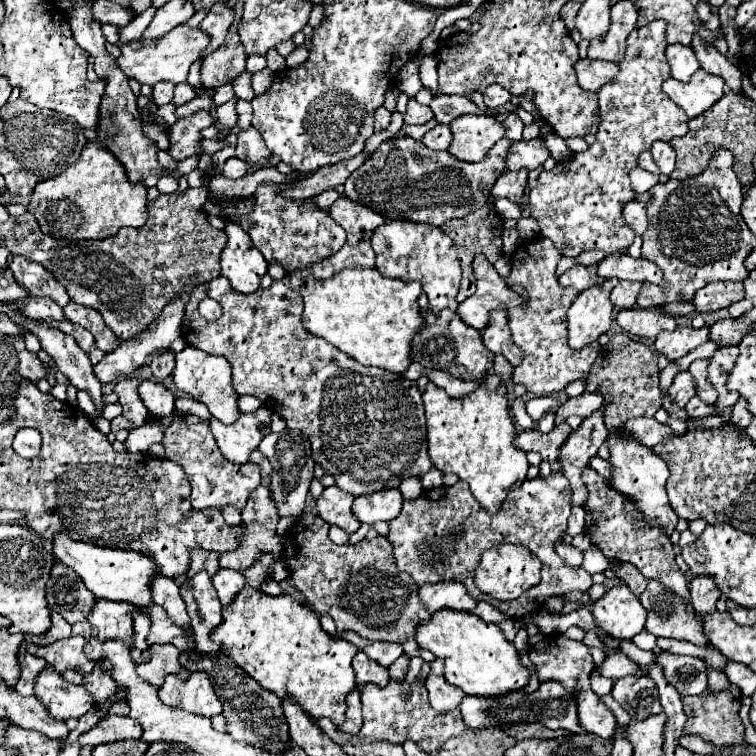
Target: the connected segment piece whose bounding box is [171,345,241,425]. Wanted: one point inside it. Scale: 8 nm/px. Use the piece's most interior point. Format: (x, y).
(207, 378)

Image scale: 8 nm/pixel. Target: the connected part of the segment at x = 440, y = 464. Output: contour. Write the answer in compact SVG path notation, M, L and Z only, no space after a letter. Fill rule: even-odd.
M487 373L481 385L469 393L463 399L449 397L441 387L435 383L427 383L427 389L423 393L423 405L425 405L425 417L427 417L427 445L429 445L429 457L433 465L443 473L455 473L463 481L469 483L473 497L479 501L483 509L489 513L497 513L507 493L515 487L519 487L525 481L525 473L529 469L529 463L525 459L525 453L513 445L513 439L517 435L513 419L509 415L509 403L507 403L507 385L503 379L495 373Z

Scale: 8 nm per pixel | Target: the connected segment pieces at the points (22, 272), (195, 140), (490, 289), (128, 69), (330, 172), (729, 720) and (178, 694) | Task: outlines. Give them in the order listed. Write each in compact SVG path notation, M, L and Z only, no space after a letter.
M11 255L9 257L9 267L17 279L17 283L21 287L25 287L29 291L29 295L33 297L49 297L53 299L55 303L59 303L61 307L65 307L71 299L67 295L67 289L55 281L55 277L43 269L41 263L35 263L35 261L29 261L21 255Z
M197 111L189 117L177 119L177 123L171 127L171 157L181 161L189 155L199 155L199 147L203 143L199 133L209 125L213 125L209 111Z
M483 255L475 257L473 269L477 279L477 291L457 307L457 313L467 325L481 331L489 323L491 311L513 309L521 305L523 299L511 287L507 287L505 279L499 277L495 267Z
M189 25L175 27L161 39L151 39L143 43L127 43L121 45L121 57L117 59L119 69L127 75L127 79L135 79L141 85L155 85L159 81L173 81L173 83L185 83L187 73L193 61L199 59L201 51L207 47L209 37L201 29L193 29Z
M359 153L357 157L345 159L337 165L329 165L329 167L321 167L319 171L315 171L309 179L297 181L295 187L285 189L283 195L291 197L291 199L307 199L313 195L319 195L325 189L333 189L337 185L341 185L355 169L359 169L363 165L363 161L367 161L371 157L371 153Z
M729 685L723 691L709 693L709 689L703 695L697 697L685 697L683 699L683 709L687 715L687 725L683 733L689 735L699 735L705 741L713 745L735 745L743 743L743 723L739 719L739 707L741 707L741 691L737 685Z
M191 673L189 681L183 681L179 675L167 675L165 685L159 689L159 699L169 707L179 707L179 709L203 715L203 717L213 717L223 711L223 703L215 695L207 673Z

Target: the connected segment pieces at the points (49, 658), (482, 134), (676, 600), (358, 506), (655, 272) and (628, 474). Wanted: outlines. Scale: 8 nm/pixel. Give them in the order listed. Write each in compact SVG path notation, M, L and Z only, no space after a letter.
M69 637L63 641L57 641L49 647L37 647L35 655L43 657L57 673L63 673L65 669L73 669L77 673L91 673L93 671L93 661L89 661L83 653L85 647L85 637Z
M461 115L451 121L453 143L449 153L461 161L481 161L487 151L505 135L505 127L495 117L487 115Z
M651 579L639 601L647 609L645 629L655 637L671 637L697 647L711 647L709 639L703 635L703 621L689 613L681 597L675 597L661 581Z
M383 489L373 495L359 495L353 501L353 513L361 523L377 523L391 521L401 513L403 497L399 489Z
M609 255L599 265L599 277L611 279L619 277L625 281L649 281L649 283L661 283L661 269L647 261L647 259L633 259L629 255Z
M611 433L605 441L611 451L611 473L613 473L613 489L619 489L621 495L631 497L631 501L637 505L637 509L643 513L647 525L657 525L667 537L671 537L679 517L673 513L673 507L669 505L665 483L669 477L667 463L657 457L651 447L637 445L635 439L623 437L619 433Z

